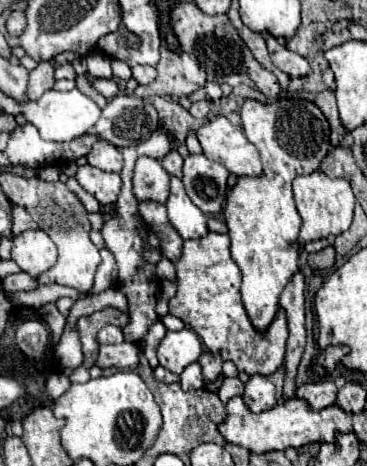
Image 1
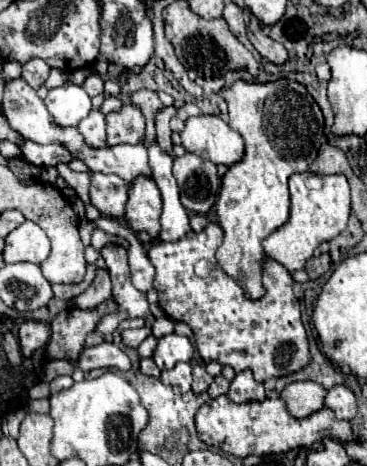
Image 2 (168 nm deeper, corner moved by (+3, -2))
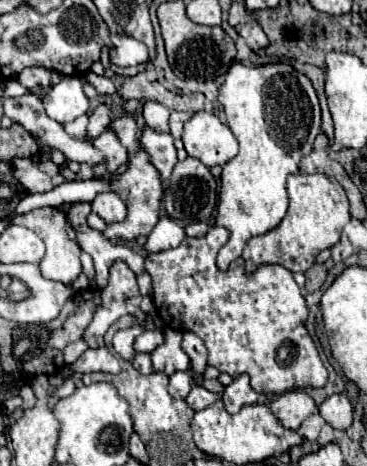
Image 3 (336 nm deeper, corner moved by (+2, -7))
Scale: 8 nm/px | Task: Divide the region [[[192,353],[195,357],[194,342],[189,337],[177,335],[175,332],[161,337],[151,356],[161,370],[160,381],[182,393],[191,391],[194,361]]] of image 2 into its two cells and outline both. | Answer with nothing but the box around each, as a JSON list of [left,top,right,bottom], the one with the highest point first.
[[151,332,195,370],[159,362,193,393]]

